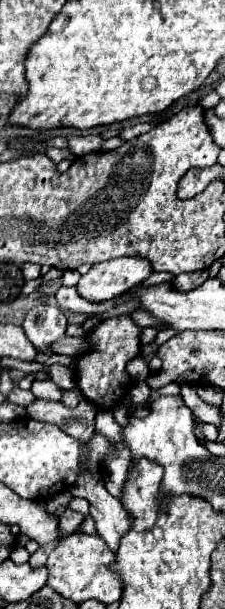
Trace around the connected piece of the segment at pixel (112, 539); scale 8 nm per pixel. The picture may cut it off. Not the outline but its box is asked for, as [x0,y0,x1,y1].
[69,467,129,553]

